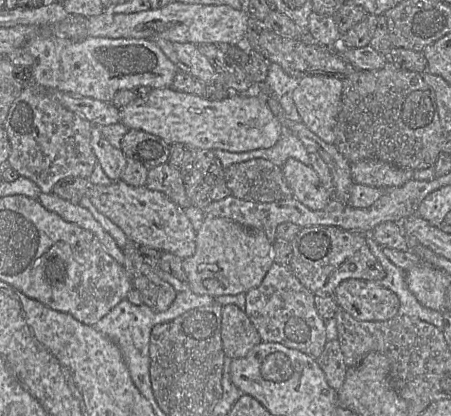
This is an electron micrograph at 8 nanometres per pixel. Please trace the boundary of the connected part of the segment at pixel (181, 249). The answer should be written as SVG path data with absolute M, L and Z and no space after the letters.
M118 180L107 186L89 184L87 195L96 209L116 224L129 241L139 246L171 253L182 260L194 254L197 232L184 209L177 206L164 193L148 189L146 186L134 187Z

